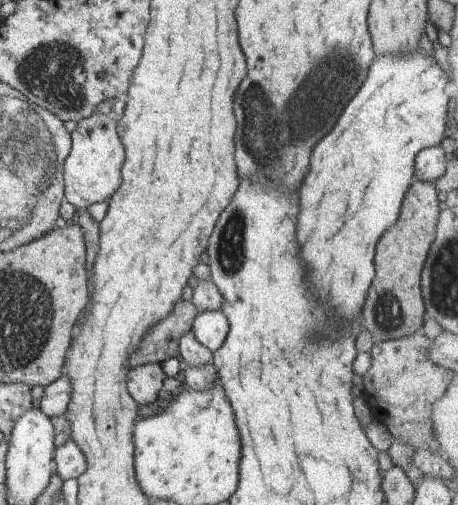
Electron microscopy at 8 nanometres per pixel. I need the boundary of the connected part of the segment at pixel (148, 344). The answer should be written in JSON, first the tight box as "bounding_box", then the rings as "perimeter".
{"bounding_box":[130,299,199,368],"perimeter":[[[181,299],[175,307],[175,310],[157,325],[152,326],[145,334],[139,348],[130,356],[130,368],[135,368],[147,363],[163,363],[165,360],[173,357],[179,357],[180,338],[192,330],[193,321],[196,319],[199,310],[191,302]]]}

